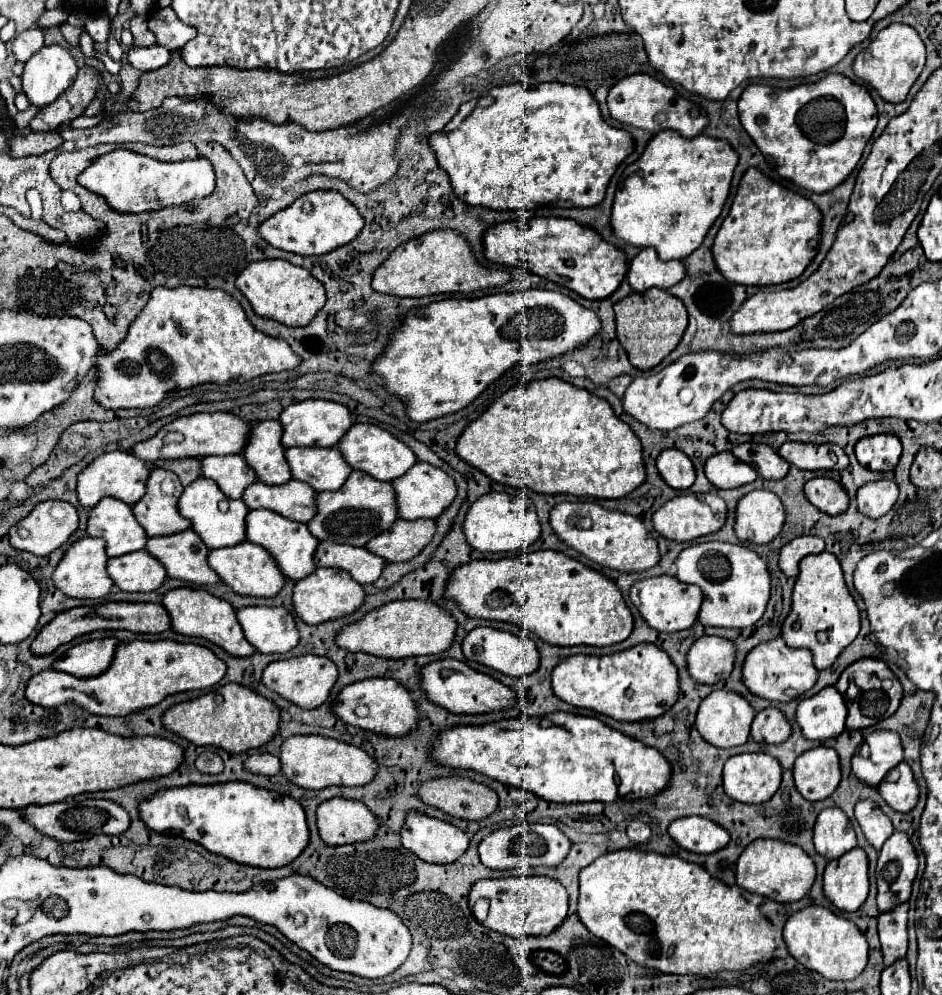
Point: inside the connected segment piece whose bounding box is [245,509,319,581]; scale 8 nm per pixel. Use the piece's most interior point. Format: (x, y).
(290, 544)

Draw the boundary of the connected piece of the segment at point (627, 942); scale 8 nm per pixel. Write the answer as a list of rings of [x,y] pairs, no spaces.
[[[619,849],[601,855],[579,873],[579,919],[599,939],[623,951],[631,961],[675,975],[713,975],[725,969],[741,971],[773,957],[775,939],[771,923],[751,905],[739,889],[731,889],[711,877],[703,867],[675,855]]]

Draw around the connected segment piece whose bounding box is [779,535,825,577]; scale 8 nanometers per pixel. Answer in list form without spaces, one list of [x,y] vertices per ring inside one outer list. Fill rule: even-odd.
[[[795,537],[793,541],[785,543],[779,551],[779,569],[787,575],[787,577],[795,577],[799,573],[799,561],[805,555],[811,553],[821,553],[825,549],[823,539],[817,537]]]

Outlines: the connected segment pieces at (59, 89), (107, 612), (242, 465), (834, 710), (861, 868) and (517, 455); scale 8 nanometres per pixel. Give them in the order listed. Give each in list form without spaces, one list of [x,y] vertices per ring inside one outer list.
[[[45,45],[35,53],[23,71],[23,91],[31,105],[51,105],[77,75],[77,61],[69,49],[61,45]]]
[[[103,603],[97,607],[75,607],[71,611],[55,615],[55,619],[39,631],[39,635],[31,645],[31,651],[35,655],[47,655],[55,651],[59,645],[69,643],[79,635],[93,631],[113,631],[113,629],[127,629],[133,633],[161,633],[169,629],[169,615],[159,603]]]
[[[239,453],[221,457],[203,457],[201,463],[203,467],[199,469],[199,477],[213,479],[229,499],[239,499],[243,487],[249,487],[257,479],[251,467],[243,461],[243,455]]]
[[[825,687],[817,695],[799,701],[797,723],[805,739],[825,741],[845,729],[847,705],[835,687]]]
[[[855,847],[827,863],[823,873],[823,893],[841,911],[857,911],[869,893],[867,855]]]
[[[549,377],[515,385],[501,393],[489,409],[471,421],[457,439],[455,453],[471,467],[485,473],[491,481],[509,487],[529,487],[543,495],[575,495],[617,499],[631,493],[645,481],[645,467],[641,457],[641,441],[633,435],[631,427],[623,423],[605,399],[595,397],[587,389],[579,389],[563,379]]]

